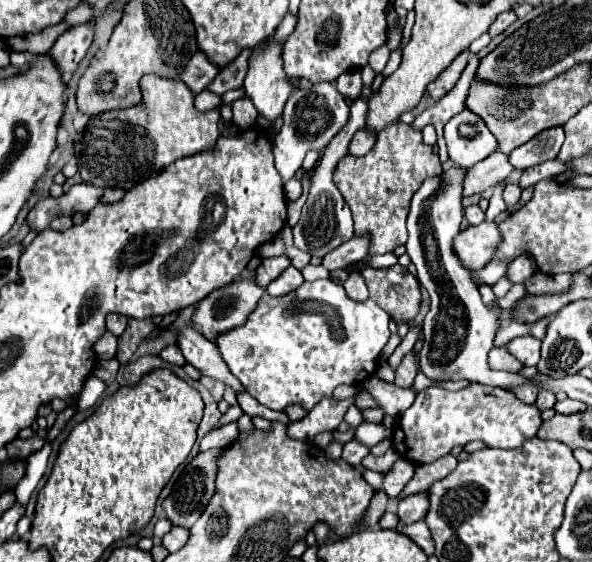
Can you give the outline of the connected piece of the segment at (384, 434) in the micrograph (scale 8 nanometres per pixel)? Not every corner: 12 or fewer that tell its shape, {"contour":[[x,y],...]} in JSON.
{"contour":[[361,423],[355,439],[369,447],[391,439],[381,423]]}

